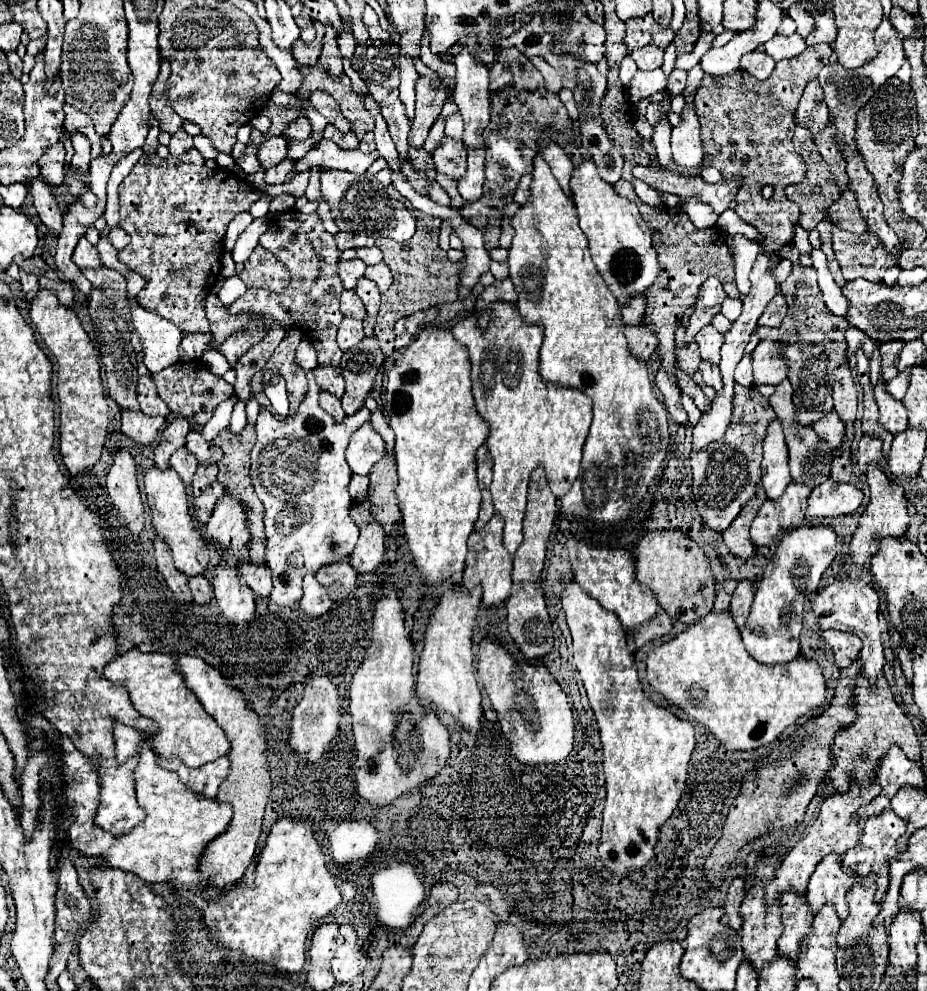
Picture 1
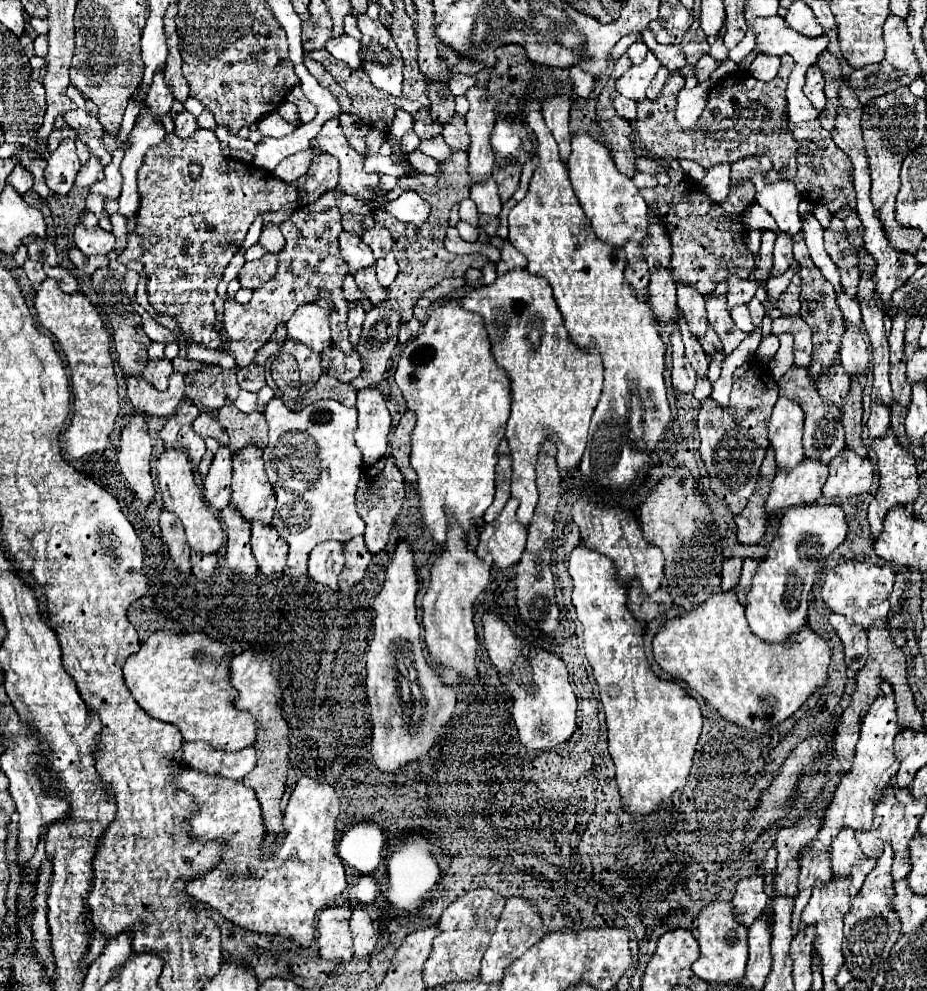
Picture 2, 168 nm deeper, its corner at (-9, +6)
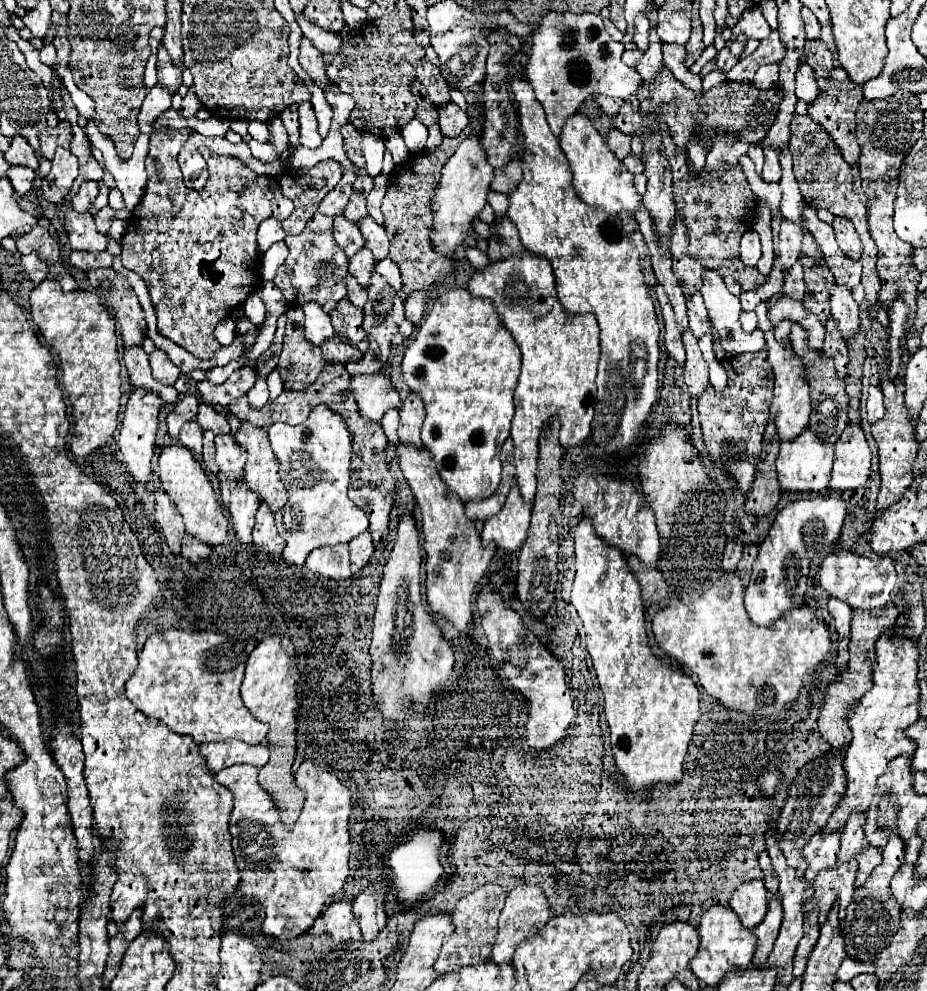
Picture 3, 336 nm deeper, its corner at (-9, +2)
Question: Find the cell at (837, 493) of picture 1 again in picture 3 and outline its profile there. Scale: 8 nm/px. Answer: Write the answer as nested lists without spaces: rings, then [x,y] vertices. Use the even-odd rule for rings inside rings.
[[[847,422],[841,438],[835,444],[837,456],[831,470],[829,488],[851,490],[859,488],[869,480],[871,450],[859,424]]]

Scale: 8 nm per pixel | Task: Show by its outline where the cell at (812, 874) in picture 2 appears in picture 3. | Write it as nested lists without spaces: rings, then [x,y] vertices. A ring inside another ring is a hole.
[[[819,830],[803,848],[803,856],[807,860],[807,872],[805,880],[811,884],[813,878],[817,876],[819,870],[829,868],[837,862],[837,852],[839,852],[839,834],[841,830],[835,830],[831,834],[823,834]]]

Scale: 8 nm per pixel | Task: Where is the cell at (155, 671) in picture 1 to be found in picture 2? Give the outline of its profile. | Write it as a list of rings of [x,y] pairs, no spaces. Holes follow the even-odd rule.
[[[155,632],[141,644],[141,650],[137,654],[127,658],[123,666],[123,676],[137,704],[151,718],[175,724],[183,734],[183,742],[209,742],[217,746],[217,750],[241,750],[253,744],[257,724],[251,714],[239,712],[233,706],[237,694],[229,682],[229,660],[231,652],[227,650],[227,646],[207,638],[205,634],[179,636],[171,632]]]

